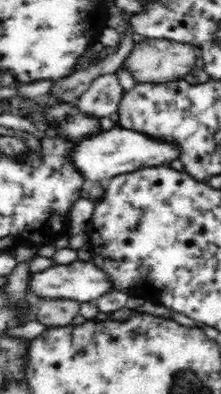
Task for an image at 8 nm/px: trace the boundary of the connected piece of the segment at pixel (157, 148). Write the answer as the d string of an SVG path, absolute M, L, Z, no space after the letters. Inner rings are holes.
M124 127L104 131L103 134L94 135L82 143L72 143L70 159L72 166L88 180L88 184L96 181L106 182L120 174L146 169L147 167L171 167L173 162L180 160L178 145L170 142L156 141L155 138L127 130Z

